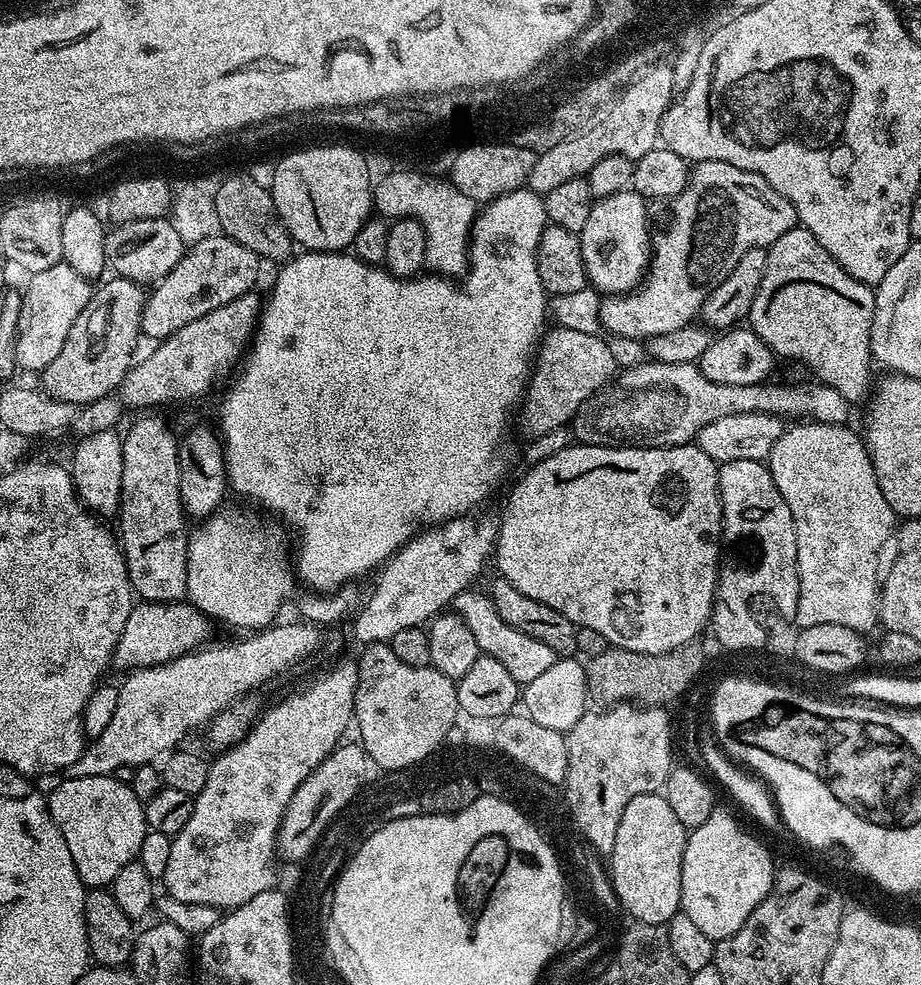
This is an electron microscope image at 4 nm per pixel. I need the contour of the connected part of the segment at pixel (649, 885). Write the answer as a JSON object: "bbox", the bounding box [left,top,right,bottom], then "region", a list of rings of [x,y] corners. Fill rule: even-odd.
{"bbox":[610,794,686,925],"region":[[[663,794],[639,796],[622,810],[622,822],[618,822],[618,838],[614,838],[614,850],[610,853],[610,875],[621,909],[632,915],[637,924],[667,925],[674,914],[681,911],[682,898],[682,858],[684,857],[684,841],[686,830],[682,822],[678,822],[674,810],[670,810],[670,802],[666,802]]]}

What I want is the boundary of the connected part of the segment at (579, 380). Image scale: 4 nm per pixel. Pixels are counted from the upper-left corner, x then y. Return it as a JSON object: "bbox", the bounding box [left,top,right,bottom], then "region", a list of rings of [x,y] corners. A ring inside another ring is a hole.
{"bbox":[518,326,618,437],"region":[[[559,326],[545,331],[534,353],[532,375],[528,377],[528,387],[518,412],[518,420],[520,416],[520,424],[529,432],[529,437],[567,425],[599,388],[611,382],[618,371],[618,363],[611,346],[603,338],[600,334],[584,334]]]}

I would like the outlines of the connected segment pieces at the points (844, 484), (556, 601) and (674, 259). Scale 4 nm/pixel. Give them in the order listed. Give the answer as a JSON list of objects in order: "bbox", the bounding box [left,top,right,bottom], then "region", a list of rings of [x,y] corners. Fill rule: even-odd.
[{"bbox":[768,422,898,634],"region":[[[796,422],[789,427],[774,442],[774,450],[770,450],[768,459],[768,473],[774,478],[774,486],[778,486],[778,494],[786,498],[786,506],[790,506],[790,514],[794,518],[794,530],[796,531],[796,541],[798,542],[798,578],[800,579],[800,589],[798,590],[798,606],[794,617],[795,623],[800,628],[810,626],[850,626],[850,630],[861,634],[868,634],[872,627],[877,627],[880,615],[880,585],[882,583],[882,564],[880,568],[880,551],[884,548],[884,543],[889,543],[894,529],[898,524],[896,513],[890,510],[890,502],[882,498],[882,486],[878,486],[878,478],[874,474],[872,459],[868,453],[868,446],[864,443],[859,431],[851,432],[851,427],[843,424],[817,424],[815,422]]]},{"bbox":[494,443,724,654],"region":[[[573,443],[561,452],[529,467],[524,477],[512,488],[504,513],[499,513],[500,529],[496,534],[494,564],[500,567],[499,575],[511,582],[522,594],[534,598],[534,602],[546,602],[550,610],[558,610],[577,628],[598,630],[613,648],[642,654],[673,652],[691,644],[700,631],[709,627],[712,606],[716,602],[716,579],[720,577],[722,555],[722,529],[724,519],[720,509],[720,477],[718,465],[695,443],[679,444],[669,448],[603,448],[593,444]]]},{"bbox":[600,160,798,342],"region":[[[717,160],[699,161],[689,171],[688,185],[667,201],[660,209],[654,212],[654,227],[651,229],[652,234],[652,263],[650,271],[647,273],[646,279],[641,283],[639,288],[634,288],[630,292],[624,293],[623,296],[605,295],[600,301],[600,326],[605,333],[613,332],[616,336],[625,336],[628,340],[640,340],[646,342],[652,336],[658,334],[670,334],[670,330],[682,330],[688,324],[693,323],[700,315],[700,307],[704,305],[704,299],[712,293],[722,282],[726,282],[726,278],[730,278],[730,274],[734,270],[734,266],[738,266],[738,262],[742,262],[742,254],[746,254],[752,248],[767,248],[774,242],[778,242],[778,238],[782,238],[782,234],[786,234],[786,230],[797,227],[798,221],[796,211],[791,202],[786,198],[782,198],[782,194],[778,194],[778,190],[774,190],[774,186],[770,186],[770,182],[766,182],[766,178],[762,178],[758,174],[754,174],[750,170],[742,170],[738,166],[730,166],[730,162],[718,162]]]}]

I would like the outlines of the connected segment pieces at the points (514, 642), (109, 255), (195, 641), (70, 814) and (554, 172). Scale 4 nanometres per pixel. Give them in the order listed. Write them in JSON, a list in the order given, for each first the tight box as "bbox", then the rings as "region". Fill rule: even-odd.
[{"bbox":[454,590,558,684],"region":[[[469,590],[458,594],[454,601],[454,611],[460,616],[466,626],[474,633],[474,642],[478,642],[481,653],[490,658],[498,658],[506,670],[510,670],[510,675],[521,684],[534,682],[534,678],[539,678],[545,670],[550,670],[554,662],[558,659],[554,650],[546,646],[546,642],[538,642],[538,638],[530,638],[530,634],[522,634],[522,630],[514,630],[502,620],[502,614],[494,610],[494,602],[491,595],[484,596],[477,590]]]},{"bbox":[104,218,186,286],"region":[[[146,218],[131,220],[125,224],[109,227],[104,233],[104,258],[113,273],[141,286],[151,285],[178,266],[183,258],[186,245],[168,218]]]},{"bbox":[115,602,214,670],"region":[[[191,602],[137,603],[130,618],[126,618],[126,626],[122,626],[122,634],[116,643],[115,667],[117,664],[118,667],[124,668],[123,670],[149,668],[185,656],[187,652],[209,643],[208,635],[211,634],[212,627],[214,627],[213,621]]]},{"bbox":[46,775,150,889],"region":[[[69,775],[46,799],[50,818],[54,818],[54,826],[62,830],[62,838],[66,838],[66,846],[70,849],[70,858],[74,858],[74,866],[80,875],[85,889],[107,889],[112,883],[114,874],[122,870],[122,866],[133,863],[139,854],[142,840],[150,831],[144,817],[144,806],[141,797],[136,797],[136,788],[118,782],[111,776],[73,776]]]},{"bbox":[527,72,676,193],"region":[[[652,72],[641,80],[637,89],[628,92],[616,108],[612,108],[612,116],[607,115],[605,125],[592,128],[592,132],[570,137],[568,141],[559,142],[550,150],[537,155],[534,170],[530,170],[527,187],[538,193],[554,190],[562,182],[570,182],[570,178],[587,177],[590,169],[610,154],[622,153],[632,161],[640,160],[643,154],[657,147],[659,143],[660,123],[666,110],[672,105],[676,87],[674,74]]]}]

